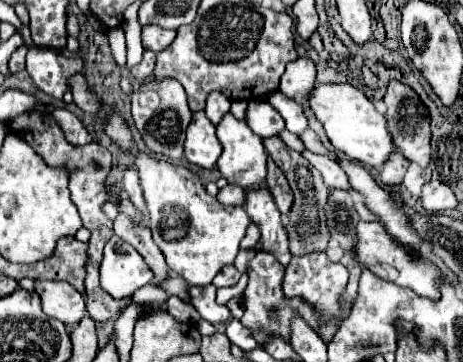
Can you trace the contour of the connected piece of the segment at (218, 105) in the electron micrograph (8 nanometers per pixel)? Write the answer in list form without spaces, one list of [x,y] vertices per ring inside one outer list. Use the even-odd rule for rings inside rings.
[[[210,93],[204,111],[206,111],[208,119],[214,125],[218,125],[220,119],[222,119],[222,115],[226,115],[230,111],[230,99],[226,99],[222,93]]]

